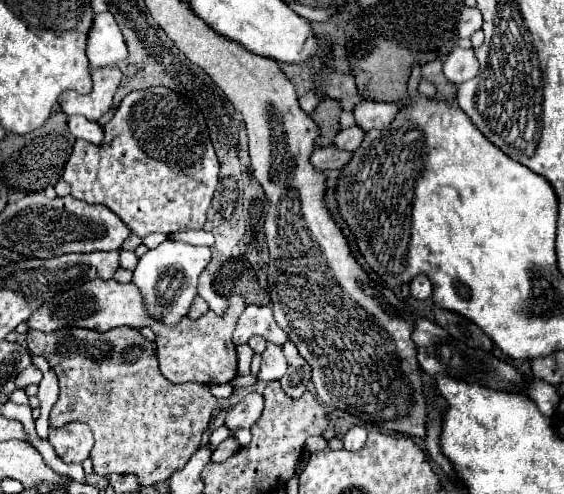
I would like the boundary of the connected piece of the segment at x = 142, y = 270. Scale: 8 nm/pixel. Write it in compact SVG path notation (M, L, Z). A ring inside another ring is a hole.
M165 240L157 248L147 250L137 262L133 282L137 282L147 310L153 318L161 318L165 324L175 324L189 312L193 298L197 296L197 276L211 262L209 246L193 246L179 240Z

